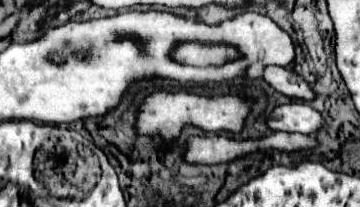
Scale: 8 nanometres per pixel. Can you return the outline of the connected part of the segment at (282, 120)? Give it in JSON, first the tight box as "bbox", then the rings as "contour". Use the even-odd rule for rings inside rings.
{"bbox":[267,103,325,135],"contour":[[[289,103],[281,105],[273,111],[267,125],[273,131],[287,131],[287,133],[303,133],[311,135],[325,127],[325,121],[319,111],[315,111],[307,103]]]}

